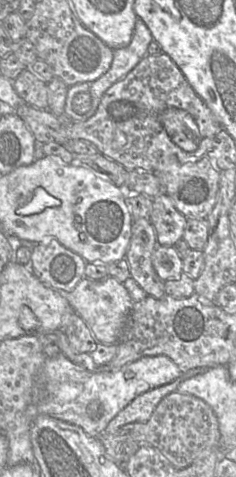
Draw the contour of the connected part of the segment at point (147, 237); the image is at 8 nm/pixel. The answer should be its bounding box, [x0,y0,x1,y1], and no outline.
[125,219,166,299]

